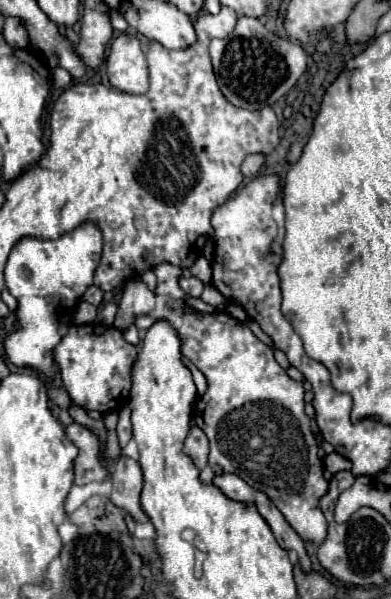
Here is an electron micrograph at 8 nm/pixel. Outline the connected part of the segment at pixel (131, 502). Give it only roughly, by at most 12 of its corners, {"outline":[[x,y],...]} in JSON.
{"outline":[[120,455],[112,473],[112,503],[136,521],[148,521],[140,507],[142,471]]}

